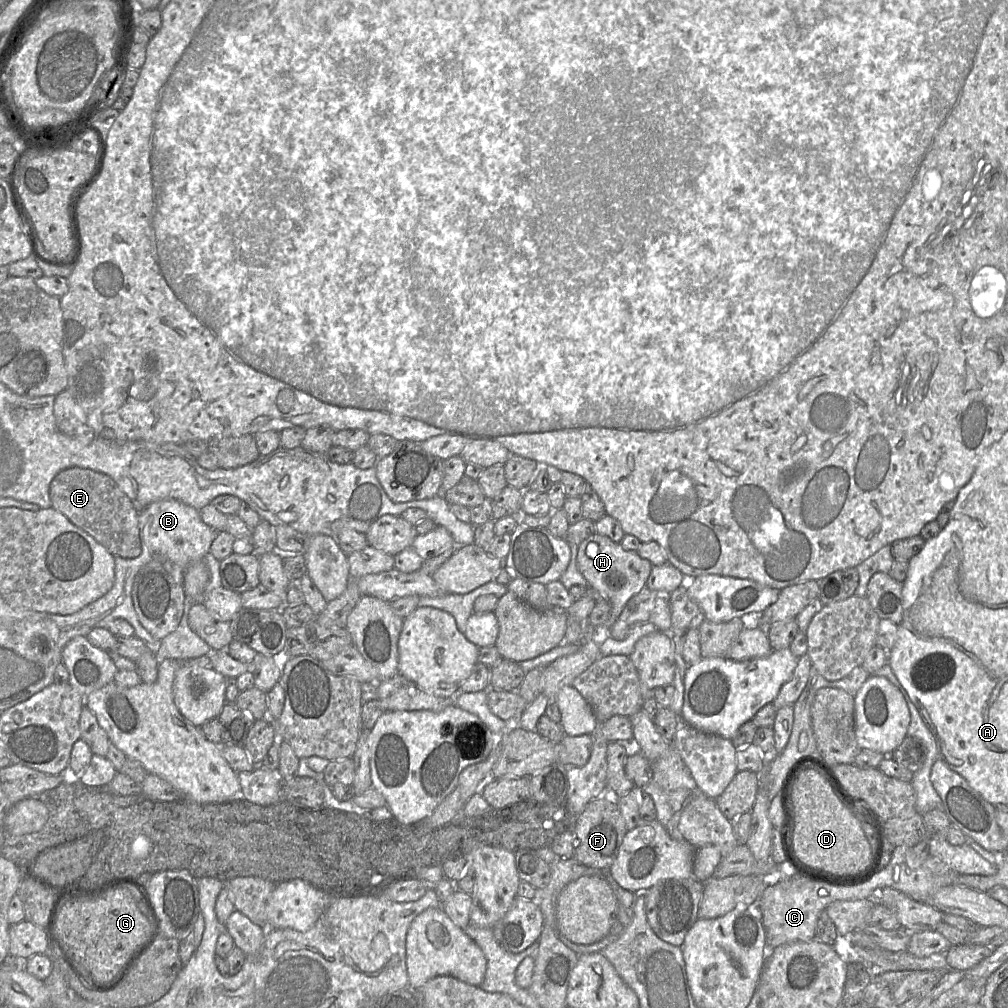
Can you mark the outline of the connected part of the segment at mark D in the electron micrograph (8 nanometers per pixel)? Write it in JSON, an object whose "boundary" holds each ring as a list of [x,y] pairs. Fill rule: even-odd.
{"boundary":[[[803,769],[789,790],[790,834],[795,856],[805,868],[818,873],[850,874],[869,869],[879,854],[876,825],[847,806],[816,769]]]}

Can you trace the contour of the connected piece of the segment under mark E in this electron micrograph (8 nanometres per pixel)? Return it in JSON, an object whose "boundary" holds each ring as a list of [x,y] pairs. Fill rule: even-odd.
{"boundary":[[[66,468],[53,478],[50,499],[52,508],[91,535],[113,556],[135,558],[141,554],[139,512],[108,475],[85,468]]]}

